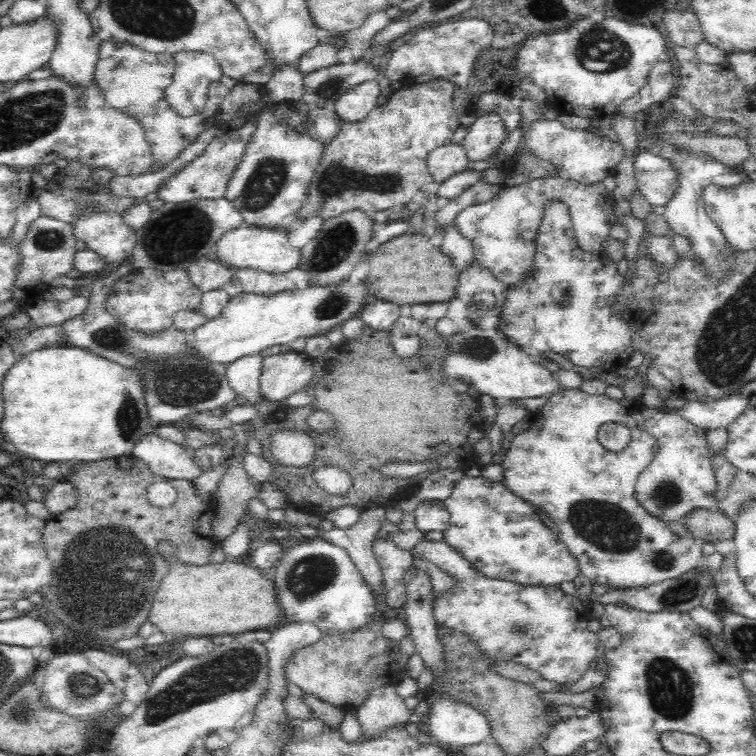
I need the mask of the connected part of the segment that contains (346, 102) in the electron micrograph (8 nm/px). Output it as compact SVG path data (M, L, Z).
M367 80L352 88L336 100L335 110L340 120L355 123L362 120L373 108L380 96L377 80Z

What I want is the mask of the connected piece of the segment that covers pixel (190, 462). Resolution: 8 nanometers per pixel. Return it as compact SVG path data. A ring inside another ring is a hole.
M153 429L135 444L132 455L164 480L193 481L204 474L183 445L160 438Z

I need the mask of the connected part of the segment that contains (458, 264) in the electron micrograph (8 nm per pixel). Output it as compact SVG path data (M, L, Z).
M454 224L448 226L446 232L443 233L440 251L450 257L454 269L458 271L458 276L467 272L476 262L471 242L459 234Z

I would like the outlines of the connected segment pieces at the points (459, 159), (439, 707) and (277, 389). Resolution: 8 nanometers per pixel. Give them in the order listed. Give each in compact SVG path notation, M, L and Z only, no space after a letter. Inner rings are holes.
M450 143L430 152L427 159L427 170L432 181L440 185L452 176L468 170L468 164L466 150L461 144Z
M438 690L429 701L430 720L425 725L437 745L459 754L461 749L491 740L489 721L480 711L438 695Z
M288 351L262 359L260 391L270 401L283 401L304 390L313 373L313 359L305 353Z

